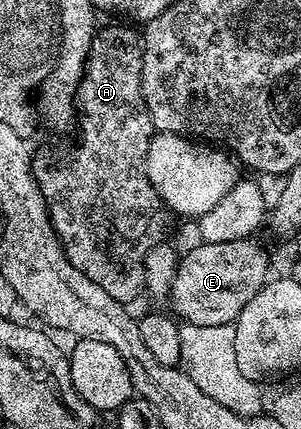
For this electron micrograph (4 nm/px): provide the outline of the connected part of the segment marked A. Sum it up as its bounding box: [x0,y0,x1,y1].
[32,25,170,304]

